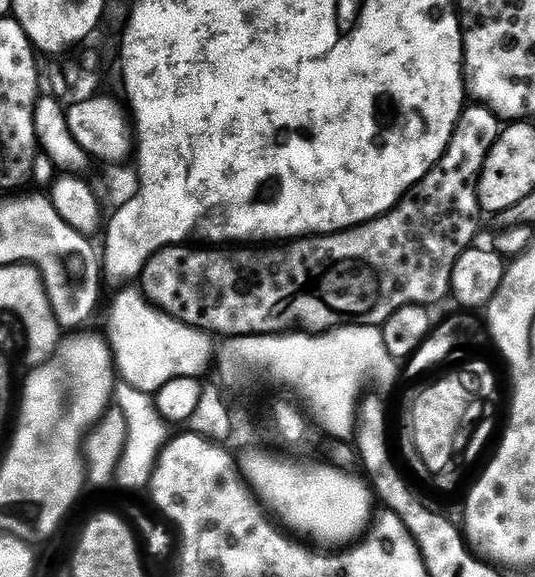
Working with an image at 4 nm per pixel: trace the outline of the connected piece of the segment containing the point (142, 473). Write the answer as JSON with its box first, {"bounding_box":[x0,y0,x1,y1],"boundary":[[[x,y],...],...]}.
{"bounding_box":[113,382,172,493],"boundary":[[[119,382],[114,389],[113,402],[124,413],[124,421],[128,425],[128,437],[124,445],[124,453],[114,471],[114,479],[124,490],[138,493],[141,485],[148,483],[154,476],[160,453],[172,438],[172,427],[165,417],[158,412],[155,396],[149,391],[141,391],[135,387],[129,387],[124,382]]]}

